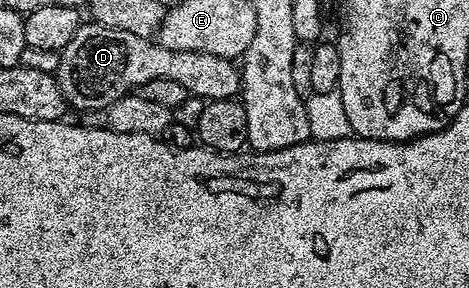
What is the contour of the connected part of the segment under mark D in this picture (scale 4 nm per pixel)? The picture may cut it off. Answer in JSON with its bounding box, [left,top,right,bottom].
[55,22,241,112]

